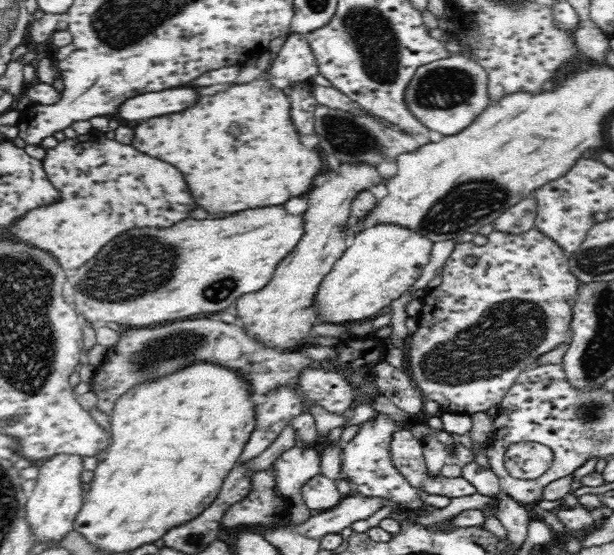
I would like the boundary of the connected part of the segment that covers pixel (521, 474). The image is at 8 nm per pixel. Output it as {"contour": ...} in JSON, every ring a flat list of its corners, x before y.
{"contour":[[516,442,504,452,504,468,516,479,538,479,553,462,553,451,536,442]]}

